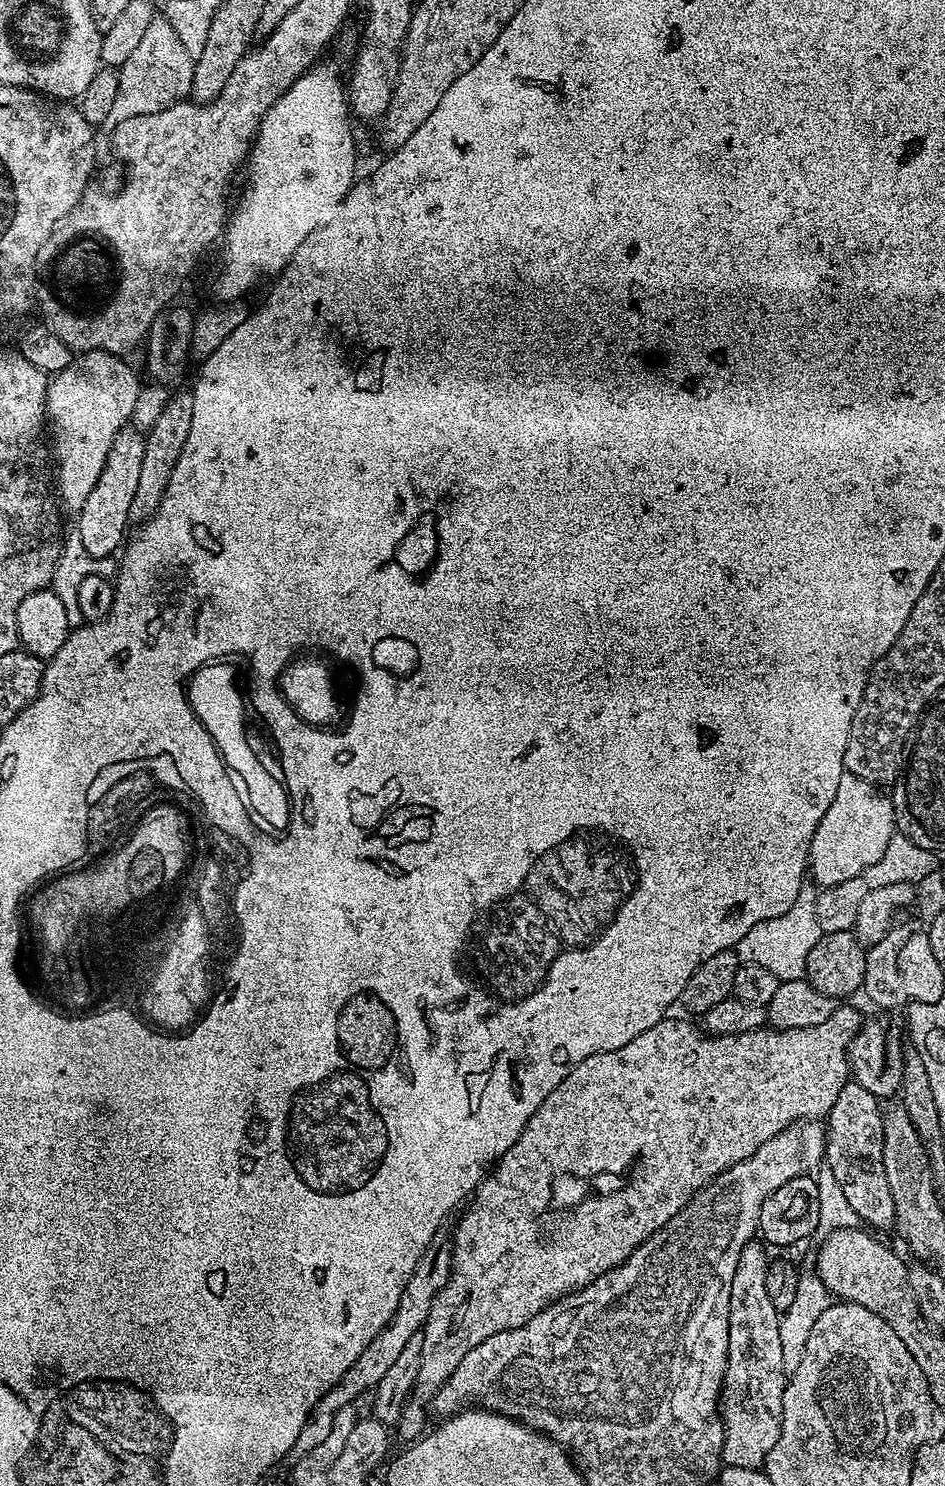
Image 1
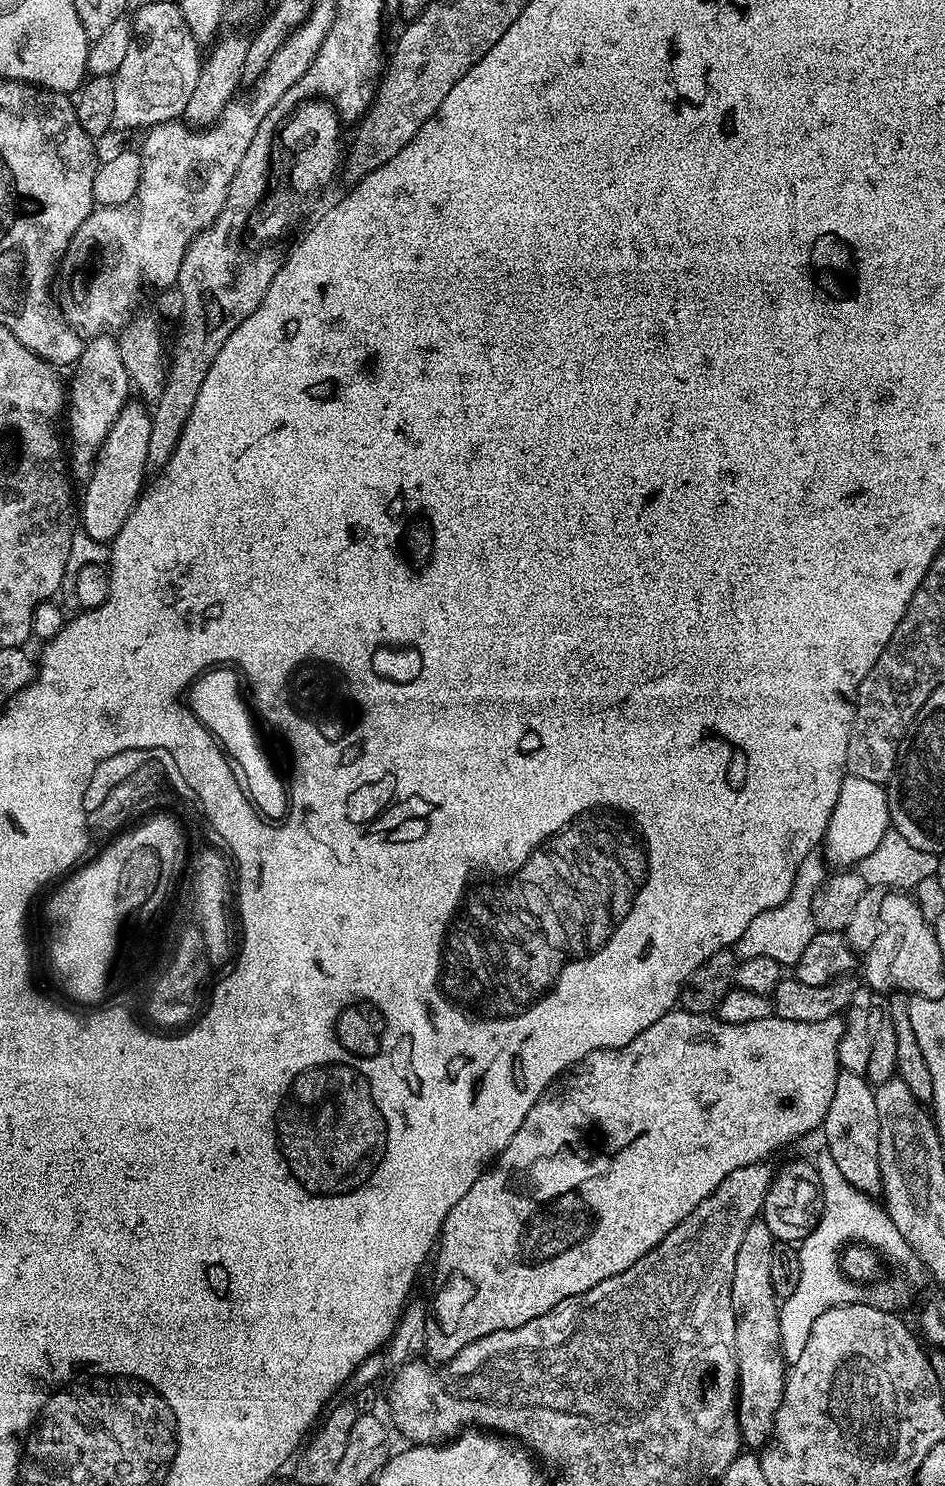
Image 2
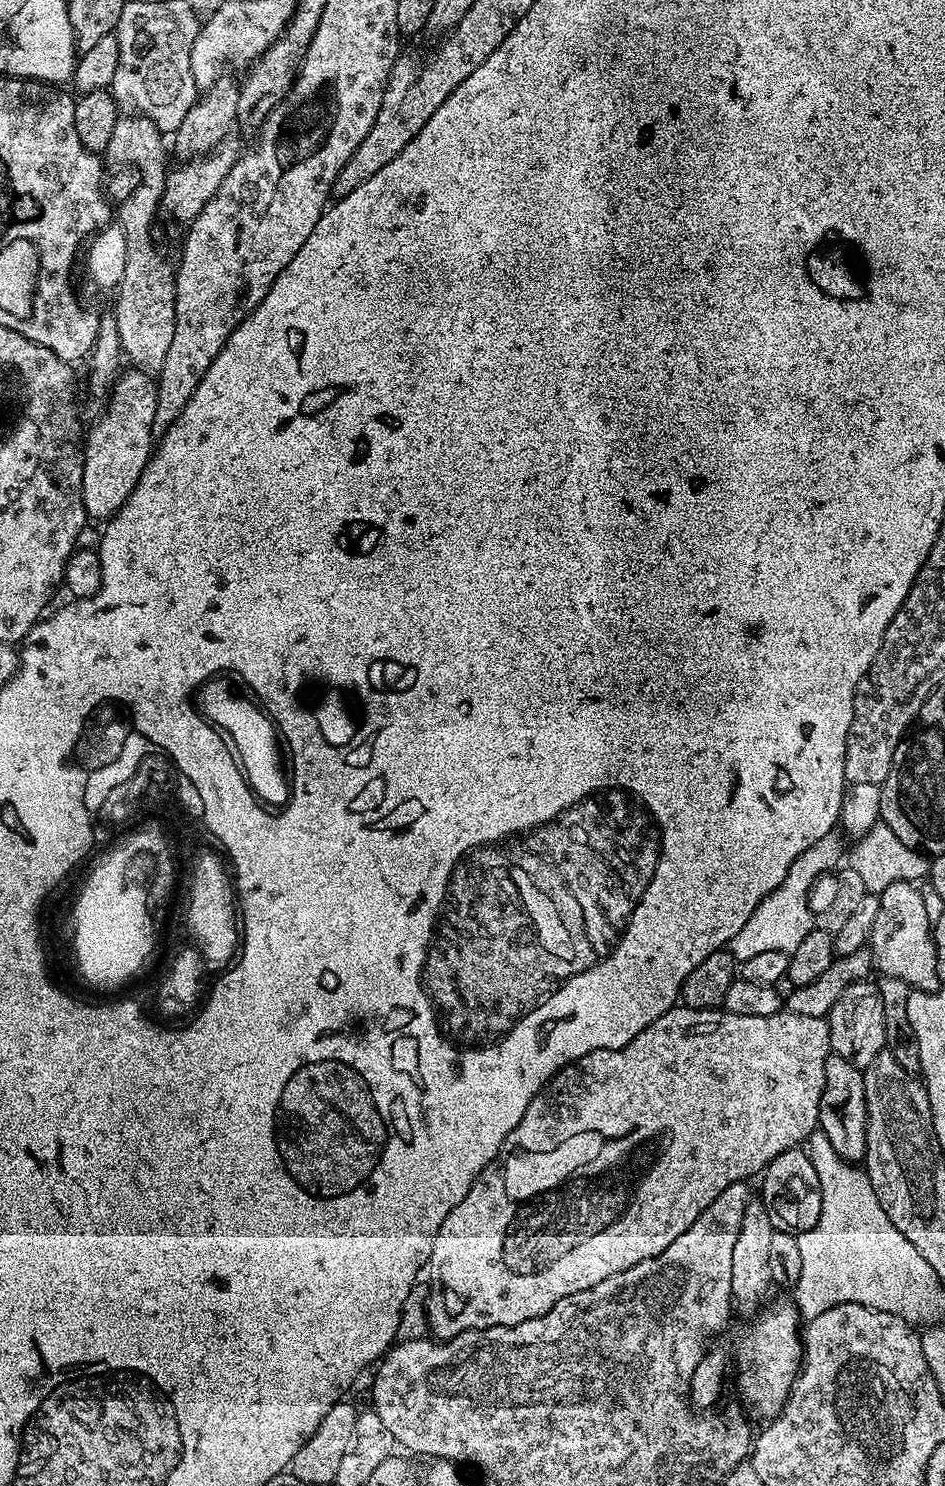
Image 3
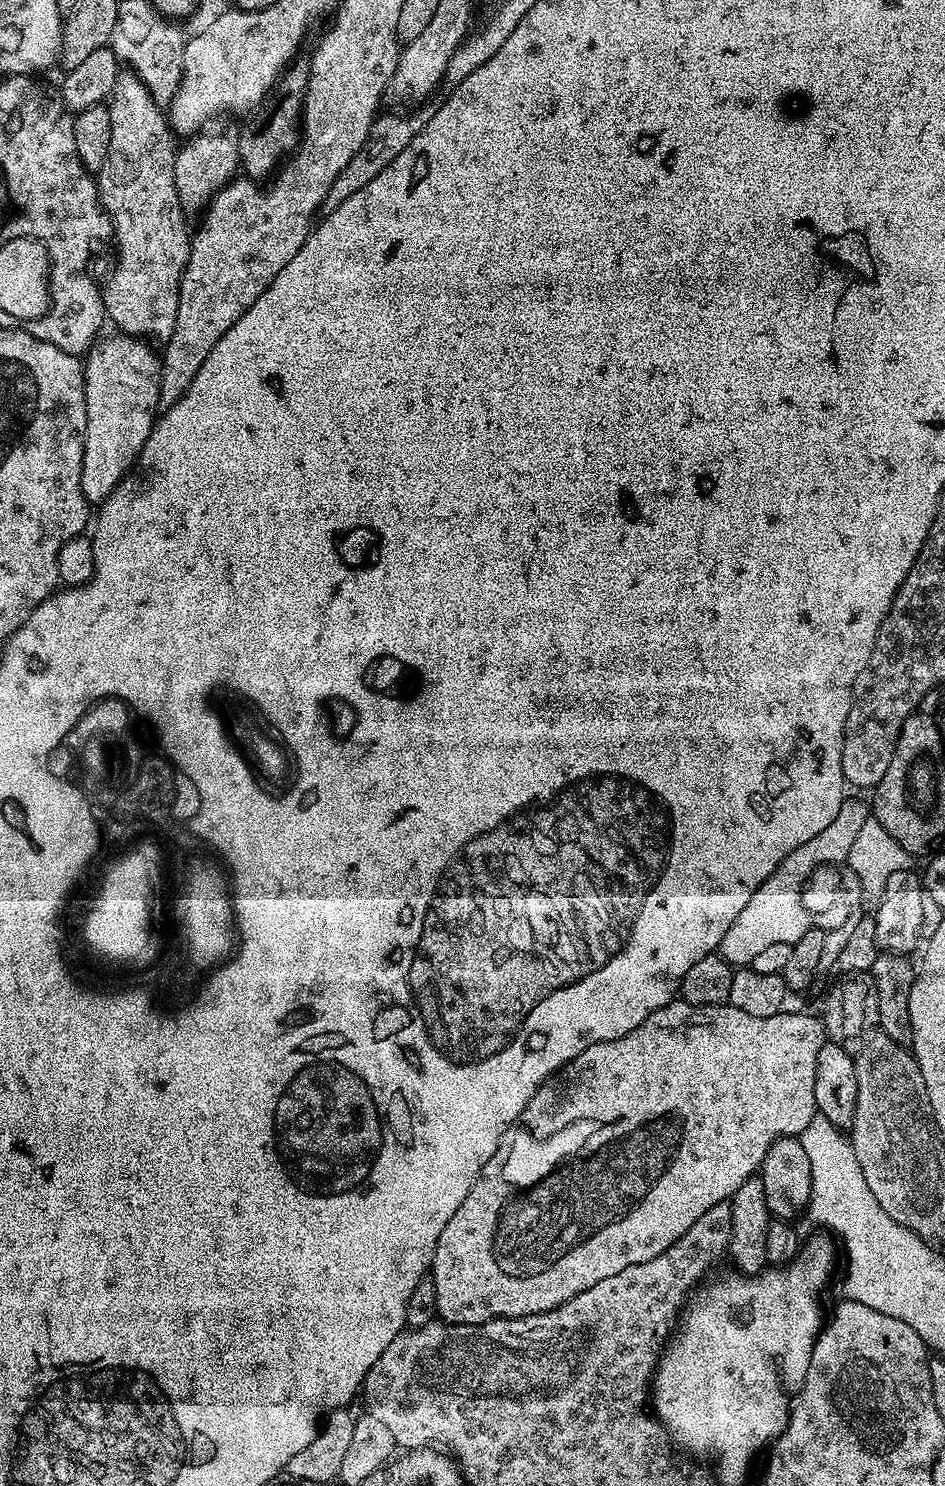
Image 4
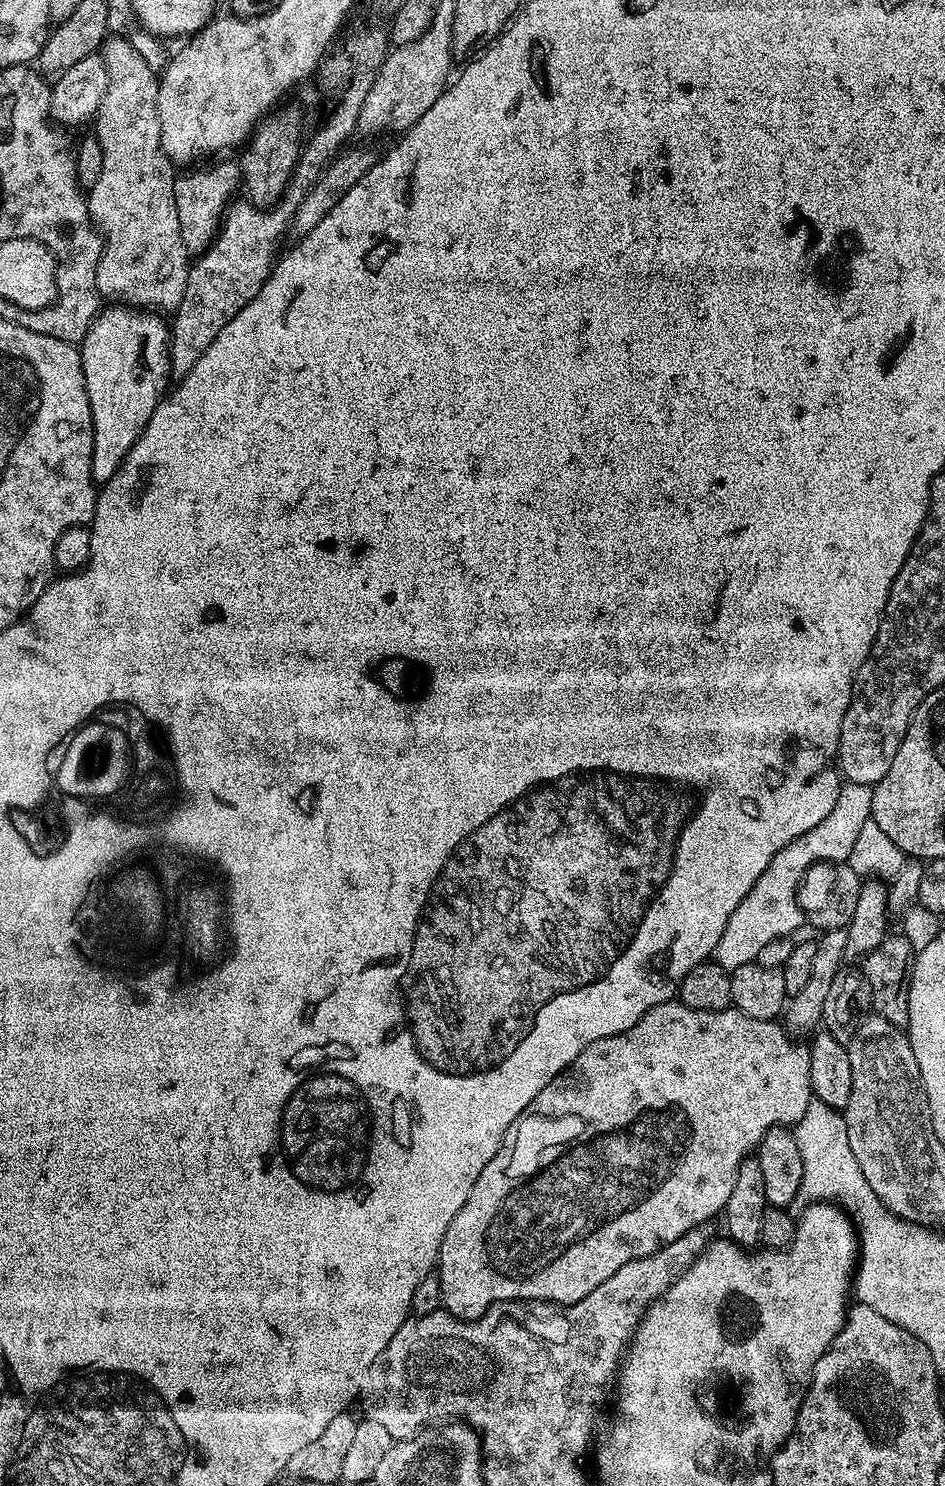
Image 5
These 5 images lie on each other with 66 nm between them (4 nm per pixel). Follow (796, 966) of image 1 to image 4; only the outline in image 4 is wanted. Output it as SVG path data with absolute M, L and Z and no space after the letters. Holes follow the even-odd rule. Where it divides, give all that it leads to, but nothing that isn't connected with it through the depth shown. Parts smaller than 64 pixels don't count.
M845 799L834 822L830 822L830 826L822 830L822 834L814 834L810 842L802 842L802 846L791 852L777 866L774 874L770 874L770 878L766 878L766 882L762 882L762 886L754 890L750 902L746 902L746 910L742 910L742 914L734 918L734 926L726 930L726 938L722 938L718 949L719 955L733 966L748 966L761 950L767 950L769 946L781 942L798 942L798 938L802 938L802 934L806 934L806 930L814 924L813 917L810 912L808 916L808 908L804 905L804 883L811 878L815 868L820 868L823 864L840 866L847 861L850 846L869 817L870 808L865 801L863 804L860 800Z

